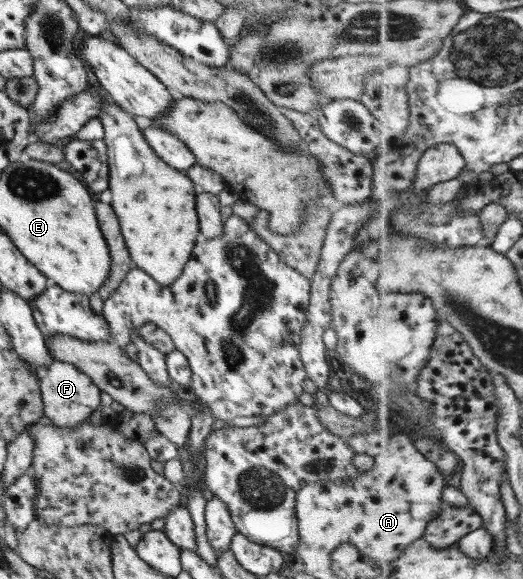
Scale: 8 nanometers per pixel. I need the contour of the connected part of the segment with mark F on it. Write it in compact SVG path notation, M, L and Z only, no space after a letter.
M53 361L38 380L44 416L57 428L74 428L83 424L92 411L99 409L100 389L74 365Z

